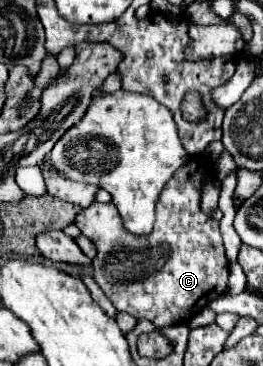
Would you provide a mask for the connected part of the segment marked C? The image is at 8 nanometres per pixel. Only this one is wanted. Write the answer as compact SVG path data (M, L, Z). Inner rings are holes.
M189 155L185 165L163 187L157 201L157 221L149 235L125 231L113 203L91 203L77 215L75 225L97 247L97 257L91 261L93 279L117 311L125 311L137 319L145 317L155 327L173 327L189 321L215 297L223 295L229 265L219 221L203 215L199 207L203 185L217 179L215 169L213 159Z

